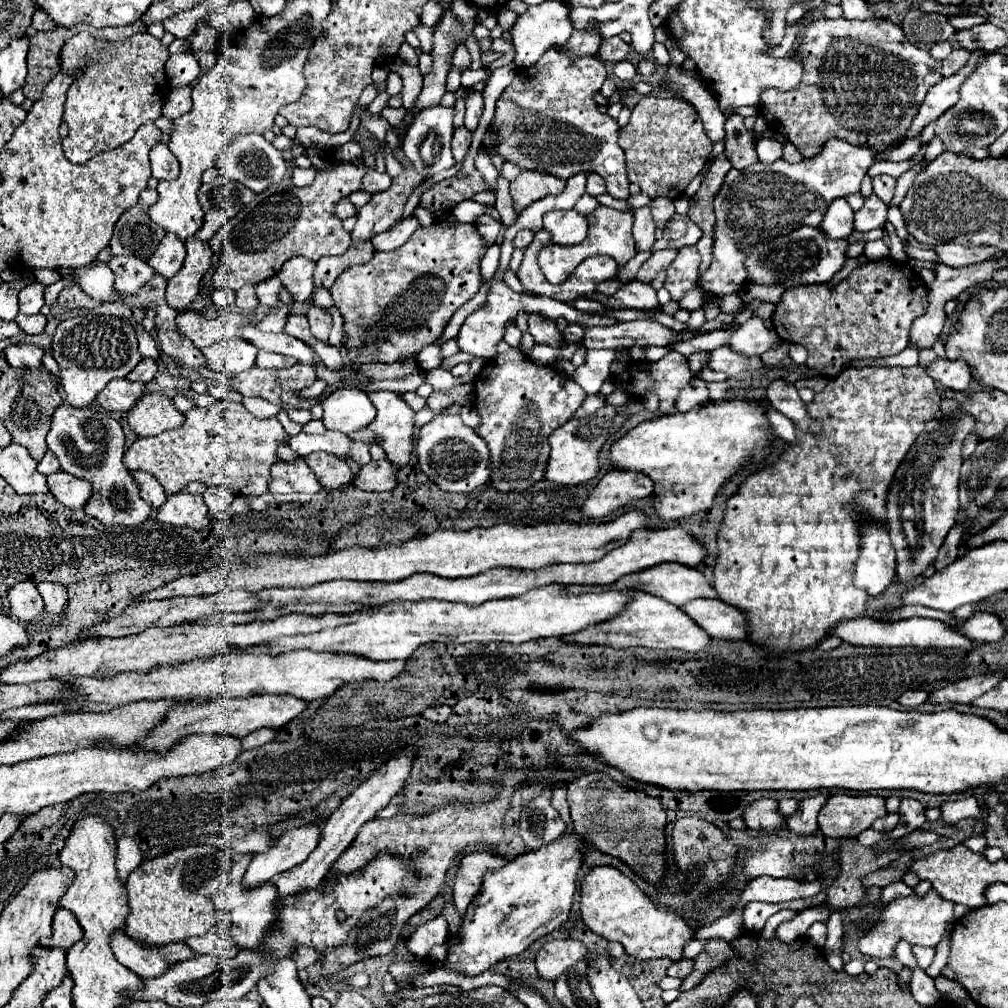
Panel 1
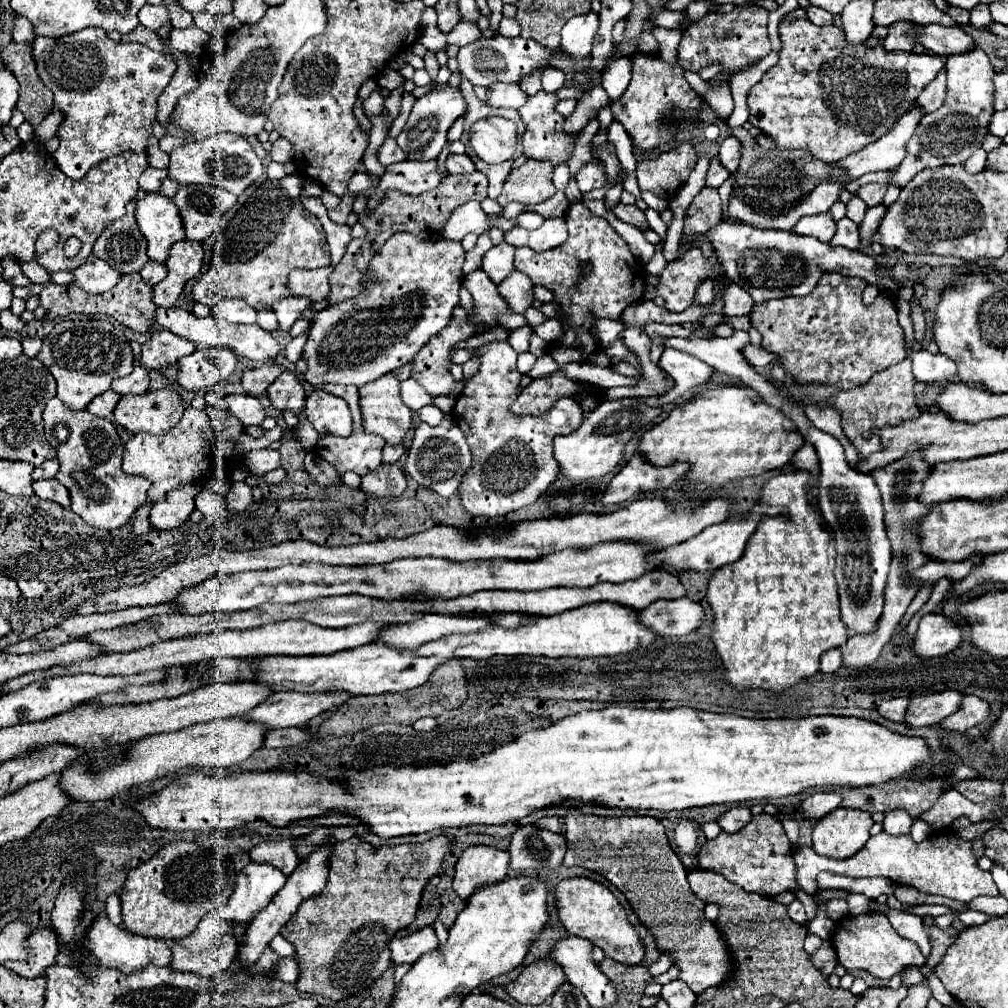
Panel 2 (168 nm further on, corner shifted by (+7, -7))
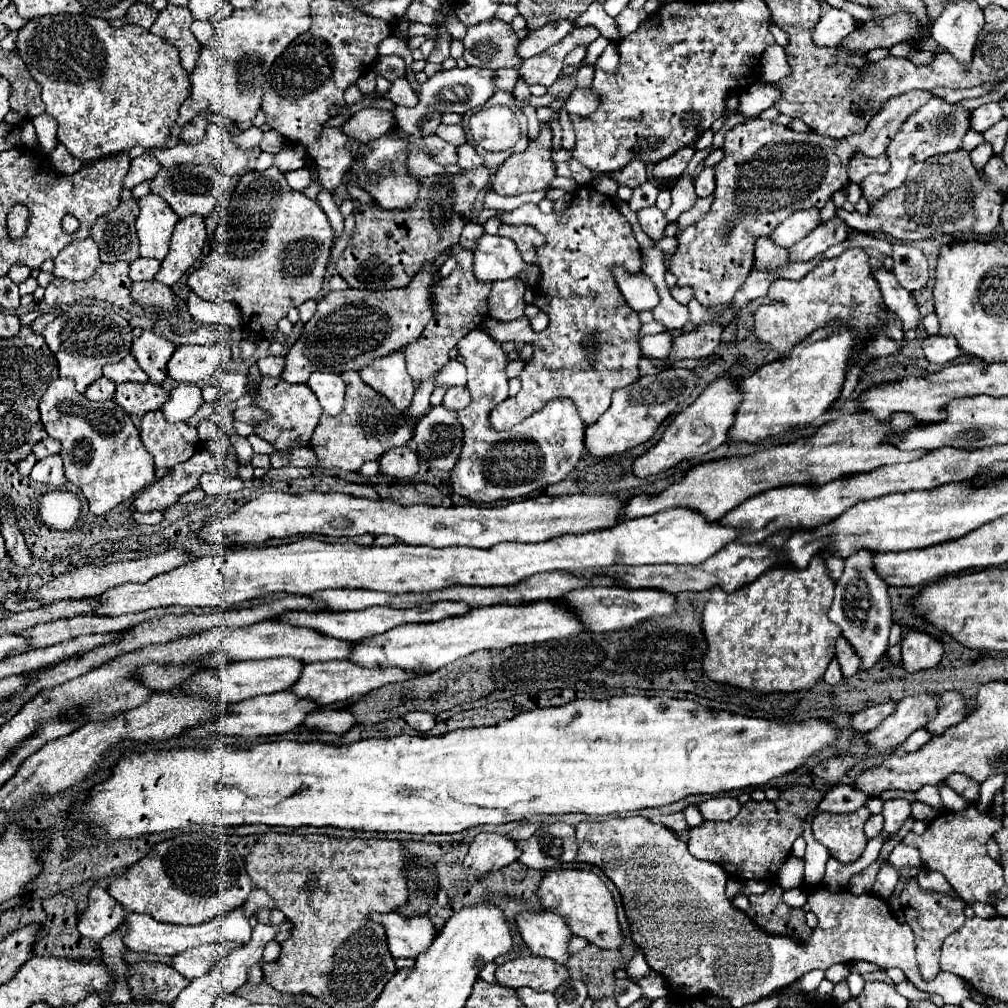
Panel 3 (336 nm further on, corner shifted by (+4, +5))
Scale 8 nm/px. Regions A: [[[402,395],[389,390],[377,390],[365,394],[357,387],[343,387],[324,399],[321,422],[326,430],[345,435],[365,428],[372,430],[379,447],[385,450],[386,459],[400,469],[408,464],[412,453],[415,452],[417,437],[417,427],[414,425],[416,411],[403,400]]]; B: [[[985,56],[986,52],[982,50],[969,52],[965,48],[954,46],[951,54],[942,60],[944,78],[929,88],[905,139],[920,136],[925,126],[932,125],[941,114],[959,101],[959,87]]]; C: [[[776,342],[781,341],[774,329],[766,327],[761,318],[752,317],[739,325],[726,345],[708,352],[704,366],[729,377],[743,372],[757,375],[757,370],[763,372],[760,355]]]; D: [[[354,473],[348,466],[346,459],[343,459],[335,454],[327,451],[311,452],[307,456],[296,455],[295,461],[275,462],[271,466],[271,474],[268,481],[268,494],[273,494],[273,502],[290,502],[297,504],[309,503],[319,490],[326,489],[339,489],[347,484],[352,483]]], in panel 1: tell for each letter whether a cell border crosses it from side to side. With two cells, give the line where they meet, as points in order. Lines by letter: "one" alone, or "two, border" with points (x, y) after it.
A: two, border (367, 394), (366, 396), (372, 403), (375, 411), (368, 427)
B: two, border (972, 52), (964, 65), (956, 72), (944, 77)
C: two, border (726, 345), (741, 355), (759, 355)
D: two, border (304, 457), (306, 465), (322, 487)

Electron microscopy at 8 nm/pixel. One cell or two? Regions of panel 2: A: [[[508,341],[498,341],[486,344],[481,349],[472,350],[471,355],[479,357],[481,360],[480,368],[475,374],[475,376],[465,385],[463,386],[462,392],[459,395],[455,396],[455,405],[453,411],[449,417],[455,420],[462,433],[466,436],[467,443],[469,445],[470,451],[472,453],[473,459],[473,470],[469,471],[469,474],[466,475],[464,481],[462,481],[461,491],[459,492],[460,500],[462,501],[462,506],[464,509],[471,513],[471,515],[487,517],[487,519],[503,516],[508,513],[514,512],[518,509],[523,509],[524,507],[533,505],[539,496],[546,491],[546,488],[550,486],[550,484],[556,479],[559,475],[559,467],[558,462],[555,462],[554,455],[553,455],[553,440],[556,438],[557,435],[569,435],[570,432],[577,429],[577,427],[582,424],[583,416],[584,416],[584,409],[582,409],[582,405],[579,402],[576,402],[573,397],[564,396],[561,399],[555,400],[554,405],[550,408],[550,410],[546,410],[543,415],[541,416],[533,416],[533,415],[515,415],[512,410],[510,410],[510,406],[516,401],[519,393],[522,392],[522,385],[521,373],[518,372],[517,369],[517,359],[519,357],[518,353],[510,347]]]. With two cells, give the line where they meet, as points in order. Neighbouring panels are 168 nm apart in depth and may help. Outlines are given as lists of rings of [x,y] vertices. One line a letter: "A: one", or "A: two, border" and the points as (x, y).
A: one

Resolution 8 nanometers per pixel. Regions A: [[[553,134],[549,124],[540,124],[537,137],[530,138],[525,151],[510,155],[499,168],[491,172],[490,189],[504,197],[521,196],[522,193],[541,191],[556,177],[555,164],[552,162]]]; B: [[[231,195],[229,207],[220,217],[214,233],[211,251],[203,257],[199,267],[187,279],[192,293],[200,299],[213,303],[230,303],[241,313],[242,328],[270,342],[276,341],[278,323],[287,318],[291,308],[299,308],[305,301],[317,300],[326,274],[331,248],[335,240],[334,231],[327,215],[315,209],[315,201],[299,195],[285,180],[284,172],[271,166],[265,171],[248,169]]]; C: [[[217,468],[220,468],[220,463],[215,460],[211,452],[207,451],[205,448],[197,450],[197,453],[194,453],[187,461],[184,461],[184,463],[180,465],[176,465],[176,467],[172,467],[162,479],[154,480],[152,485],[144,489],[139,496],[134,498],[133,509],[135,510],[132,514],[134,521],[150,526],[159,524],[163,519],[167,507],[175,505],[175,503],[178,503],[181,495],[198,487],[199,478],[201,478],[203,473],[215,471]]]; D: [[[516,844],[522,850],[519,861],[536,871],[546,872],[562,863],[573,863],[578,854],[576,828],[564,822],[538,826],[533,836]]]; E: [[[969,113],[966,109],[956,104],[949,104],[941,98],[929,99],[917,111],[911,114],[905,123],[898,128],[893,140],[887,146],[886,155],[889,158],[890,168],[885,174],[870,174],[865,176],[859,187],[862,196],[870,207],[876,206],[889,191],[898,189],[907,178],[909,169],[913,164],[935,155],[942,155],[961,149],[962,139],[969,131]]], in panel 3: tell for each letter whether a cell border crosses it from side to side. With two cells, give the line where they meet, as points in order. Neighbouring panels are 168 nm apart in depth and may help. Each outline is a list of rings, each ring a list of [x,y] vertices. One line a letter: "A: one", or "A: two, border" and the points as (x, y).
A: one
B: one
C: two, border (134, 511), (160, 510), (163, 512)
D: one
E: one

